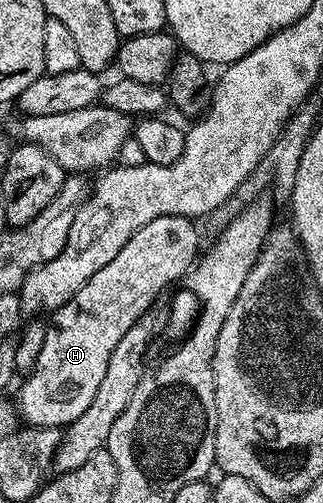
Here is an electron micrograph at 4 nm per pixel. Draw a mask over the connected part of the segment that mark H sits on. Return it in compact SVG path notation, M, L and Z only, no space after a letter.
M190 216L153 218L149 226L141 226L141 230L137 230L137 234L133 234L133 238L121 246L121 254L117 254L107 266L101 267L81 286L75 297L53 312L55 325L44 334L39 353L35 356L35 365L27 381L19 388L17 416L24 425L63 430L85 414L89 402L93 402L93 394L97 394L97 386L101 386L101 378L105 378L105 370L109 370L109 354L113 354L117 342L125 338L125 332L164 295L163 291L174 280L182 281L191 272L201 252L195 224L196 221Z

